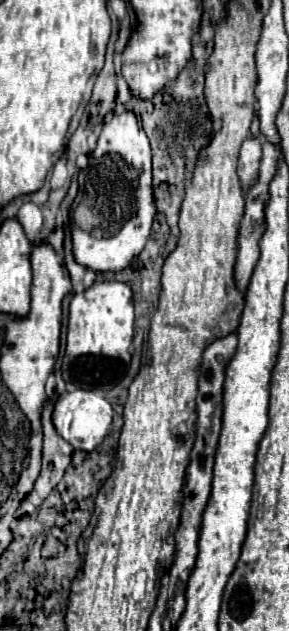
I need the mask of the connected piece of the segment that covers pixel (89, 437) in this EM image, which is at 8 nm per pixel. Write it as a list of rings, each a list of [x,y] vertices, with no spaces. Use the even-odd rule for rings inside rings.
[[[92,390],[66,392],[58,398],[54,406],[54,426],[58,434],[66,442],[70,442],[76,450],[84,450],[84,452],[92,452],[106,438],[112,424],[112,416],[114,416],[114,410],[110,402]]]

